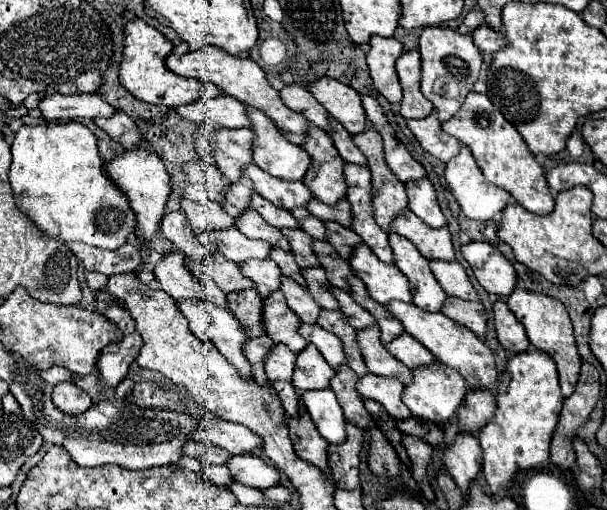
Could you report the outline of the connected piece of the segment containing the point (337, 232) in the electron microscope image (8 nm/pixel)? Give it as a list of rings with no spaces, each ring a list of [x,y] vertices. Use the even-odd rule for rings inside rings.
[[[326,222],[326,230],[330,234],[328,242],[338,250],[338,254],[344,258],[344,260],[350,260],[352,258],[352,252],[358,244],[362,244],[362,238],[358,238],[358,234],[354,234],[354,230],[350,228],[344,228],[344,226],[338,226],[334,222]]]

